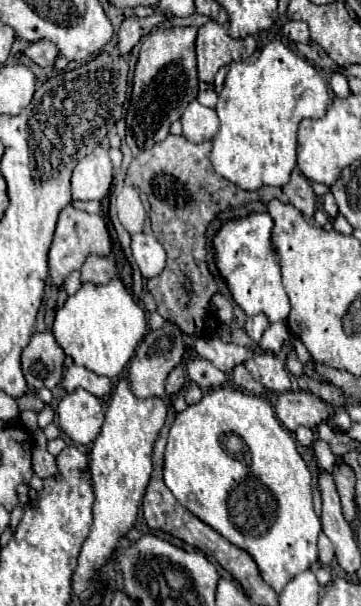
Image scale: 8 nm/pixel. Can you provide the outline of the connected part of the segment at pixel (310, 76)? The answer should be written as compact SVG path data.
M280 41L268 43L254 63L244 63L244 61L232 63L226 75L224 87L218 95L218 103L216 103L216 113L220 117L220 131L212 139L214 143L212 153L210 153L212 169L244 191L256 191L266 185L282 187L284 183L288 183L290 173L296 167L298 123L306 117L310 119L322 117L326 113L328 103L330 103L328 85L320 77L320 73L314 69L314 65L298 57Z

